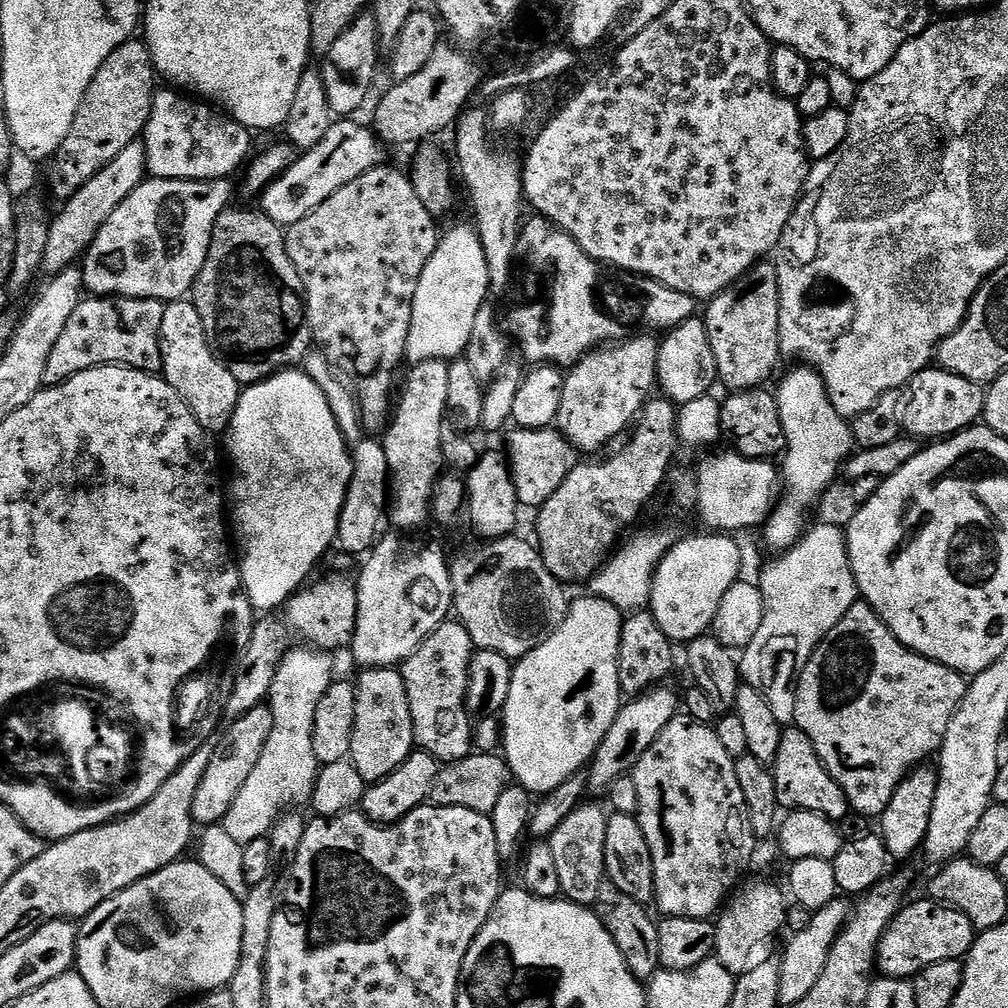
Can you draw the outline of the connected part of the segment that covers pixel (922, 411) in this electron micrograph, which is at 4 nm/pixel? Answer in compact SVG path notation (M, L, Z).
M939 366L923 368L911 382L906 385L906 395L902 400L902 428L909 437L921 442L936 442L941 438L955 436L966 428L971 428L983 417L985 389L970 378L962 378L957 372L947 372Z

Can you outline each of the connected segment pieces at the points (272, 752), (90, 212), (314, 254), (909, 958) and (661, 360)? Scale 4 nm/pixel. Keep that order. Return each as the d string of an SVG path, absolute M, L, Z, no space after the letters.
M311 646L299 647L285 652L280 659L266 701L266 707L274 718L272 733L270 738L266 738L258 766L254 766L250 778L246 778L246 786L238 790L234 806L230 806L222 821L227 834L242 845L265 839L279 816L297 806L307 805L312 799L318 773L314 754L314 714L322 694L326 694L328 687L334 683L334 675L332 660L328 657L331 655L327 651Z
M143 139L135 140L122 149L122 154L118 154L114 162L102 166L94 178L87 180L69 200L63 201L61 208L64 209L49 223L49 242L46 245L43 271L55 274L73 267L88 251L106 218L110 218L110 214L114 214L114 210L118 210L118 206L122 206L130 194L134 194L136 187L144 183L147 176L146 146Z
M381 166L370 170L366 174L362 174L362 178L354 178L354 182L349 182L346 186L342 186L342 190L330 194L330 198L326 198L326 202L322 202L322 206L318 206L314 210L310 210L310 214L306 214L306 218L302 218L298 222L287 225L284 241L286 242L286 250L290 254L290 262L294 262L294 270L298 270L298 278L302 278L302 286L304 287L304 303L308 306L308 322L312 330L313 341L322 349L324 357L332 363L333 368L341 373L343 379L347 381L356 399L360 402L360 423L365 429L368 428L369 433L385 427L389 423L390 413L394 408L394 392L392 396L392 387L396 384L396 376L392 372L396 372L400 368L400 363L404 364L406 357L406 338L410 334L410 318L412 317L412 303L414 302L414 294L418 290L418 282L422 278L422 270L426 270L426 262L434 254L434 250L440 245L441 229L436 229L438 224L437 217L432 215L432 211L422 202L422 198L418 198L418 190L414 190L412 185L412 177L407 171L399 172L396 168L388 168L389 166Z
M923 899L916 900L913 904L912 901L905 903L900 913L892 919L890 926L882 934L880 945L876 947L876 968L881 977L890 980L908 980L938 962L963 961L971 953L972 945L977 943L976 927L972 925L970 918L966 918L966 914L940 903L939 900Z
M693 318L682 322L678 327L671 329L665 336L668 337L659 341L660 353L656 363L656 379L659 391L664 391L661 393L677 406L689 404L698 398L709 395L713 391L711 388L717 387L718 377L716 363L714 362L714 349L710 347L710 334L706 334L703 319Z

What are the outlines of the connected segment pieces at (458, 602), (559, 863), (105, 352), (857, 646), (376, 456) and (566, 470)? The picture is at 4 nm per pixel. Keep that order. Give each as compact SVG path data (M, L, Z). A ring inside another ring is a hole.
M513 534L477 543L477 548L468 548L465 552L458 553L456 560L454 556L450 564L454 612L460 623L466 626L473 645L477 649L494 650L513 662L530 654L530 650L542 646L542 642L546 642L546 638L550 638L550 634L562 626L568 616L570 603L564 590L566 588L543 564L537 545L531 539L519 540L518 537L519 535Z
M582 802L552 831L550 843L554 850L554 862L562 882L563 899L573 904L595 905L598 894L606 882L604 863L610 847L608 841L609 813L596 804Z
M89 295L70 315L58 343L50 351L46 363L44 384L61 384L74 374L91 368L102 368L105 364L118 364L125 368L137 368L143 372L160 374L164 371L164 355L160 345L162 314L166 307L162 300L142 298L103 298Z
M857 602L850 606L850 610L846 611L842 620L822 638L820 644L814 649L812 657L806 662L800 680L797 682L794 724L795 727L804 731L806 738L810 738L818 758L824 763L826 770L834 778L834 782L842 786L848 799L849 809L858 815L879 818L886 810L886 806L890 806L890 798L894 798L894 790L898 790L898 786L912 773L912 769L921 767L925 762L931 761L928 760L931 756L933 759L939 753L942 742L946 738L946 730L966 694L968 685L969 681L961 673L950 670L930 658L920 656L916 652L911 652L906 645L898 642L898 638L894 638L892 631L884 625L882 618L878 618L878 614L869 604Z
M362 438L352 448L352 474L347 488L346 502L339 515L336 531L337 545L348 554L365 555L375 547L379 537L380 522L386 514L389 499L389 466L386 452L381 441L374 438Z
M524 428L513 429L508 438L506 455L515 484L516 500L525 509L538 510L546 500L560 489L562 482L581 463L581 453L557 429Z

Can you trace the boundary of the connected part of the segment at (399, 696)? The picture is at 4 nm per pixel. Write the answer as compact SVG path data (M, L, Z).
M365 668L355 681L356 709L350 750L350 761L364 779L365 785L376 784L394 774L414 751L416 739L406 698L406 682L396 668Z

